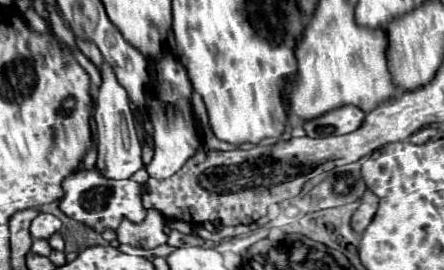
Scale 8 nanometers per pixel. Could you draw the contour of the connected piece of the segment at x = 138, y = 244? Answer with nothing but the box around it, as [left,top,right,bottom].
[117,210,167,248]

